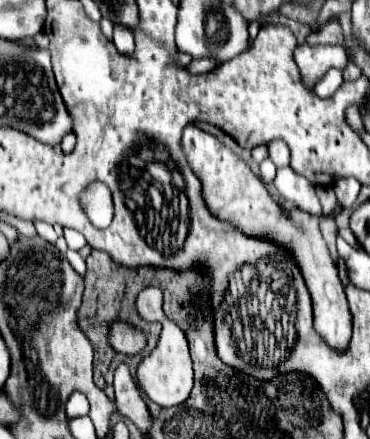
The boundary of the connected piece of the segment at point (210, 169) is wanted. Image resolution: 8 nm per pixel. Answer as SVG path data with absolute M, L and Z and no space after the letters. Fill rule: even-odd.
M192 124L184 128L182 150L192 172L202 182L204 204L206 208L210 208L214 216L218 216L224 224L230 224L230 228L234 228L236 232L270 240L286 248L286 252L296 260L312 298L314 330L322 336L322 340L326 340L326 344L330 344L330 348L334 348L336 352L344 352L350 344L352 316L348 310L344 288L338 278L338 268L334 266L328 246L318 228L322 218L336 218L342 212L342 204L338 202L338 206L330 214L322 214L322 216L312 216L308 212L302 212L300 208L292 208L292 210L280 208L270 198L262 180L250 170L250 166L244 160L240 160L230 148L222 146L214 136L206 134L204 130ZM232 162L234 162L234 178L232 178Z

